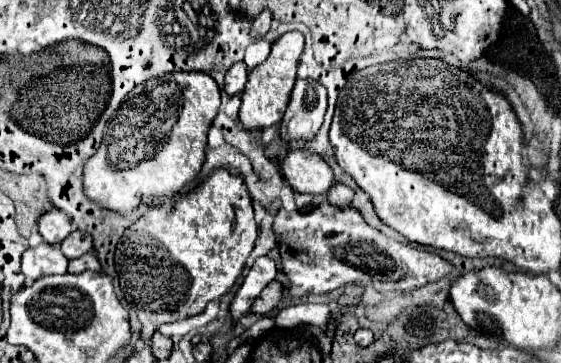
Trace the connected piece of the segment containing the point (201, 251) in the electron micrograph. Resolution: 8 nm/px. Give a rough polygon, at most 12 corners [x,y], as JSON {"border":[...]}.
{"border":[[241,176],[151,204],[115,270],[147,336],[235,284],[257,240]]}

